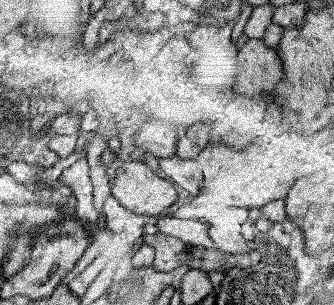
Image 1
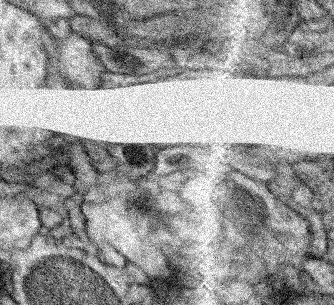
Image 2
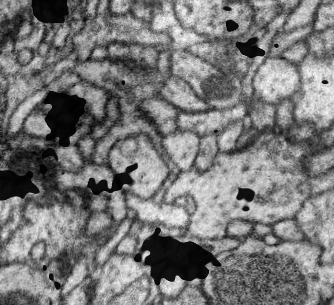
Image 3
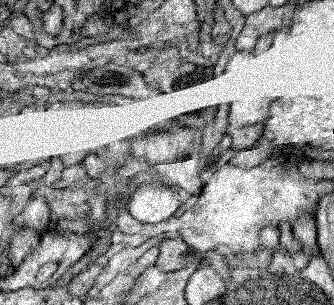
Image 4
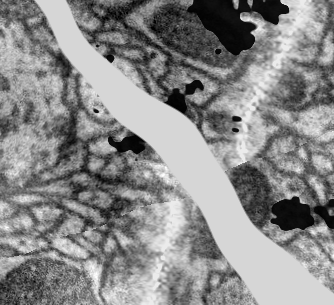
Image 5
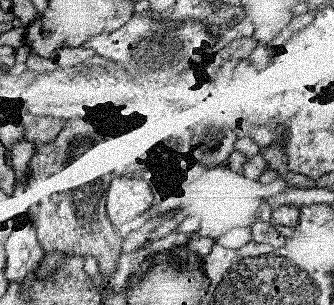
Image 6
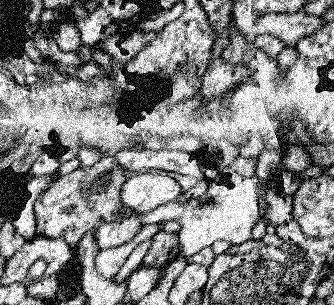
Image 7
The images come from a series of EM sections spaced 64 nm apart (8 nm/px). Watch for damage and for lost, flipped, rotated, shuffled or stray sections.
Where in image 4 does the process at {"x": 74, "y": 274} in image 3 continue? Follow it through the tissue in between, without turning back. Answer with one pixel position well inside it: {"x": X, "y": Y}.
{"x": 120, "y": 263}

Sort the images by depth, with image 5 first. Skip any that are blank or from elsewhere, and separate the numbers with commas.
5, 6, 2, 7, 4, 1, 3

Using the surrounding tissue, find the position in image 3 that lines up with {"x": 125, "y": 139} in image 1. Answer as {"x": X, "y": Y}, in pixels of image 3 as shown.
{"x": 115, "y": 121}

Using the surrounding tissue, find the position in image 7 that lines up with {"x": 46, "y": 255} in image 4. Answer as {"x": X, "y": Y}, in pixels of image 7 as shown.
{"x": 35, "y": 255}

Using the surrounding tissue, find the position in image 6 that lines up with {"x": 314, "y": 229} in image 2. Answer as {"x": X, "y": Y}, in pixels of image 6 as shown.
{"x": 27, "y": 172}

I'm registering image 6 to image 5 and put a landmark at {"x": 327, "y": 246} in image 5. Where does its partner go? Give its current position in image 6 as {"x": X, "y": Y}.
{"x": 17, "y": 268}

